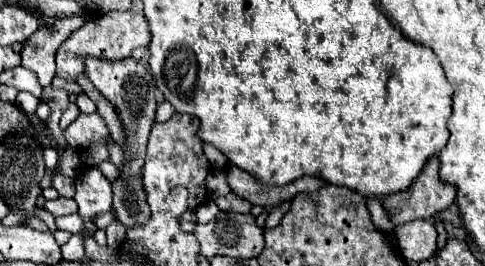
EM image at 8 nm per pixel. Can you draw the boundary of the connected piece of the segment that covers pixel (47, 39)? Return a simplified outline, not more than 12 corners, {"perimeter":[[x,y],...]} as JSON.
{"perimeter":[[79,20],[41,26],[21,44],[21,66],[41,86],[55,78],[57,48]]}

